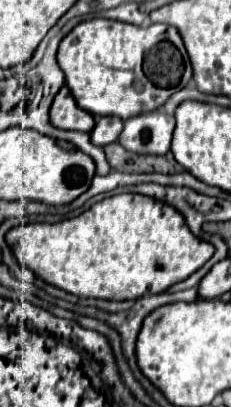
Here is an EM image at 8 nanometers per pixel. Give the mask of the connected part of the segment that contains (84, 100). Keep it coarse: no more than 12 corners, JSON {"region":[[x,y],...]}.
{"region":[[80,22],[56,60],[76,104],[94,116],[164,106],[192,78],[186,54],[142,62],[158,42],[184,48],[174,26]]}

